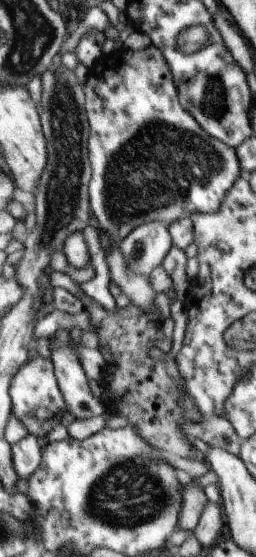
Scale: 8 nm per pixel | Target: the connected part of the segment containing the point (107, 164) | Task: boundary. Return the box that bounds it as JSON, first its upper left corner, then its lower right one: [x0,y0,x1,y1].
[83,43,239,245]

